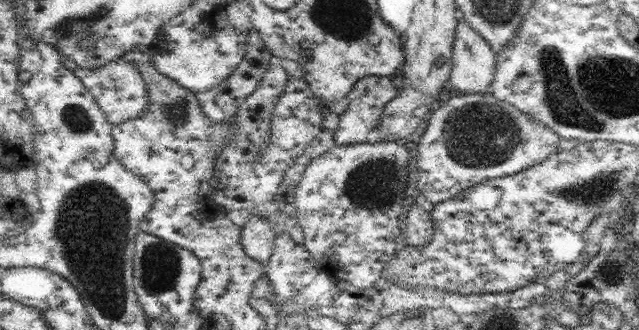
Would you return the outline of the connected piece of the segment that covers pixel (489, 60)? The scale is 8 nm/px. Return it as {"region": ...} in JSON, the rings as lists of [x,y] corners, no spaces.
{"region":[[[459,16],[452,48],[449,84],[455,93],[486,94],[494,78],[496,53]]]}

